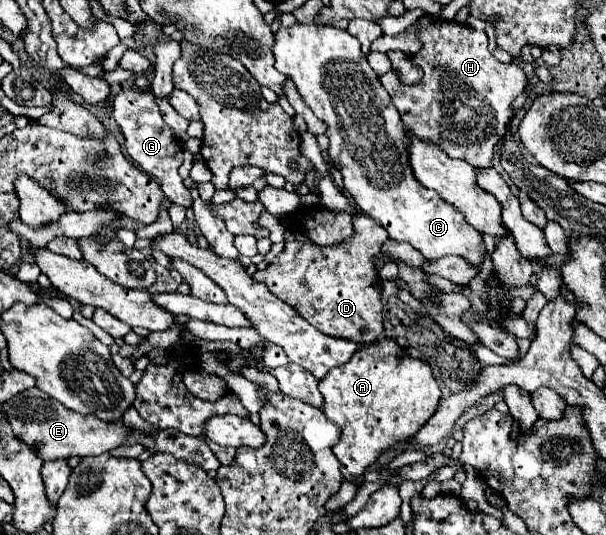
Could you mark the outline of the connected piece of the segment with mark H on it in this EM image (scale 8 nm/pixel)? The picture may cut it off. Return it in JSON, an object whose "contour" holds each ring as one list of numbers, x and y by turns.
{"contour":[[417,19,417,27,423,47,409,59,413,61,413,65,421,67,425,75,417,85,405,85,403,81,399,81,397,71,391,69,387,75,381,77,385,91,391,95,393,105,399,109,405,127,417,139,439,145,451,159,463,159,473,167,493,167,495,147,499,145,499,141,503,141,507,127,513,119,513,101,527,89,525,71,515,63,503,65,495,61,487,47,487,35,469,25,459,25,457,21,445,19,421,23]]}

